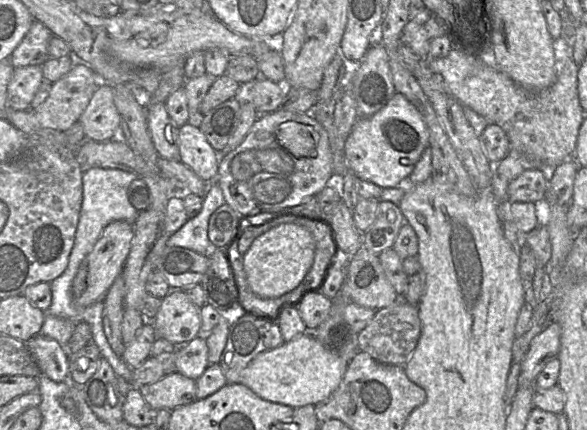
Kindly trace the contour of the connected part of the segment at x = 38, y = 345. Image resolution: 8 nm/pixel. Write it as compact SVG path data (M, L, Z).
M38 334L28 340L26 345L40 369L41 375L55 382L68 380L69 356L66 349L56 340Z

